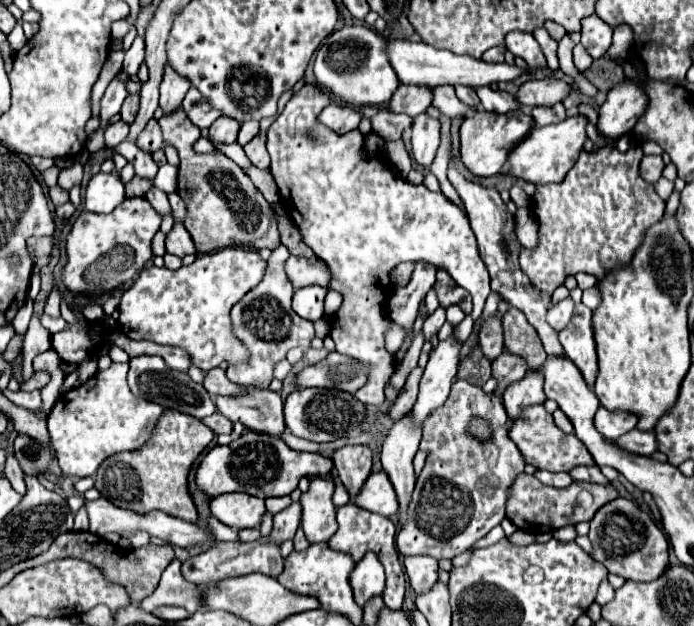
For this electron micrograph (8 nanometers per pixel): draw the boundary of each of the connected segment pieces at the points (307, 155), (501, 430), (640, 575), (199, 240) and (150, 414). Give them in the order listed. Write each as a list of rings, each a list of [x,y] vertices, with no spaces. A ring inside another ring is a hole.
[[[304,85],[304,87],[288,101],[286,109],[282,111],[282,115],[278,115],[276,121],[270,125],[270,129],[268,129],[268,133],[266,133],[266,137],[268,137],[266,147],[268,147],[270,159],[272,159],[270,171],[272,171],[274,179],[276,179],[278,189],[280,189],[282,205],[288,209],[288,215],[290,215],[290,217],[294,219],[294,223],[298,225],[298,229],[300,229],[300,233],[302,233],[302,237],[304,237],[304,243],[306,243],[322,261],[326,261],[326,265],[330,267],[330,271],[332,271],[332,283],[330,283],[332,289],[334,289],[334,291],[340,291],[342,297],[344,297],[342,307],[340,307],[338,313],[334,315],[336,319],[332,319],[330,337],[334,339],[336,351],[338,351],[338,353],[350,355],[352,359],[358,359],[360,363],[364,363],[364,365],[368,367],[368,373],[370,373],[366,385],[364,385],[362,389],[358,389],[358,391],[354,393],[354,397],[356,397],[358,401],[362,401],[362,403],[368,403],[368,405],[376,405],[376,407],[378,407],[378,405],[384,401],[384,387],[386,387],[390,375],[394,373],[394,357],[384,349],[384,333],[386,333],[386,329],[388,329],[388,321],[386,321],[386,315],[384,315],[384,303],[386,303],[386,297],[388,297],[390,291],[392,291],[392,289],[390,289],[390,277],[388,277],[390,269],[394,269],[394,267],[396,267],[398,263],[402,263],[402,261],[420,261],[420,259],[424,259],[424,261],[428,261],[428,263],[432,263],[432,265],[436,265],[436,267],[440,267],[440,269],[446,269],[446,271],[452,275],[452,279],[472,295],[474,309],[472,309],[470,317],[472,317],[474,321],[480,319],[484,301],[486,301],[486,297],[488,297],[488,293],[490,293],[490,275],[488,275],[486,265],[482,263],[482,259],[480,259],[480,255],[478,255],[476,239],[474,239],[474,233],[472,233],[470,223],[468,223],[468,219],[466,219],[466,213],[464,213],[462,209],[458,209],[450,199],[446,199],[440,191],[434,193],[434,191],[428,191],[424,185],[410,185],[408,181],[404,181],[404,179],[400,179],[398,175],[394,175],[394,173],[390,171],[388,163],[386,163],[382,157],[364,153],[364,135],[362,135],[360,131],[350,131],[350,133],[346,133],[346,135],[336,135],[336,133],[330,131],[328,127],[320,125],[320,123],[316,121],[318,111],[322,111],[328,103],[330,103],[330,95],[328,95],[328,93],[320,91],[320,89],[314,87],[314,85]]]
[[[456,379],[452,385],[452,393],[448,401],[426,419],[422,429],[422,441],[420,449],[428,453],[426,465],[422,473],[418,475],[416,489],[412,493],[412,501],[408,507],[408,521],[400,529],[396,537],[396,545],[400,555],[412,557],[412,555],[428,555],[434,559],[454,559],[456,555],[462,555],[468,551],[478,539],[482,539],[492,527],[496,527],[506,517],[506,499],[508,499],[508,487],[514,481],[516,475],[524,471],[524,459],[518,451],[518,447],[508,437],[508,415],[504,411],[504,405],[498,397],[484,395],[480,387],[474,387],[462,379]],[[472,419],[486,419],[490,423],[490,439],[480,441],[474,435],[468,433],[468,425]]]
[[[618,497],[598,509],[594,519],[590,521],[588,539],[594,547],[592,557],[602,563],[608,573],[620,575],[628,581],[648,583],[664,575],[668,567],[668,539],[658,529],[654,519],[632,499]]]
[[[178,109],[174,115],[162,117],[158,123],[162,127],[164,141],[174,145],[180,155],[176,193],[186,203],[184,227],[192,235],[196,253],[210,253],[222,247],[240,245],[248,245],[254,249],[276,249],[280,245],[276,217],[272,213],[270,203],[254,187],[252,179],[220,151],[208,155],[194,153],[192,145],[198,139],[200,129],[190,123],[182,109]]]
[[[112,363],[80,387],[60,395],[54,403],[48,415],[48,431],[64,477],[94,477],[104,459],[122,451],[136,451],[152,437],[152,429],[162,417],[164,407],[130,393],[126,383],[128,369],[128,363]]]

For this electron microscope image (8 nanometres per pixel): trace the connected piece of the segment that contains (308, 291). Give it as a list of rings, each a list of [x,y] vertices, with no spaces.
[[[304,287],[304,289],[296,289],[294,297],[292,297],[292,309],[306,321],[318,321],[324,315],[324,295],[328,293],[328,289],[324,287]]]

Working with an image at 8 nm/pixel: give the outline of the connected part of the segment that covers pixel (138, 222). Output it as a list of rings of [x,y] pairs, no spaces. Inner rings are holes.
[[[126,197],[108,215],[82,211],[66,237],[68,261],[62,269],[62,285],[66,291],[72,295],[98,299],[136,279],[146,263],[154,257],[152,237],[160,229],[160,221],[160,215],[144,197]]]

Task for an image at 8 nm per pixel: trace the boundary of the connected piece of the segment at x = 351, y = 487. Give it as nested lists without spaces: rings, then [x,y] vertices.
[[[346,445],[334,451],[332,461],[348,493],[358,493],[372,469],[372,451],[366,445]]]

